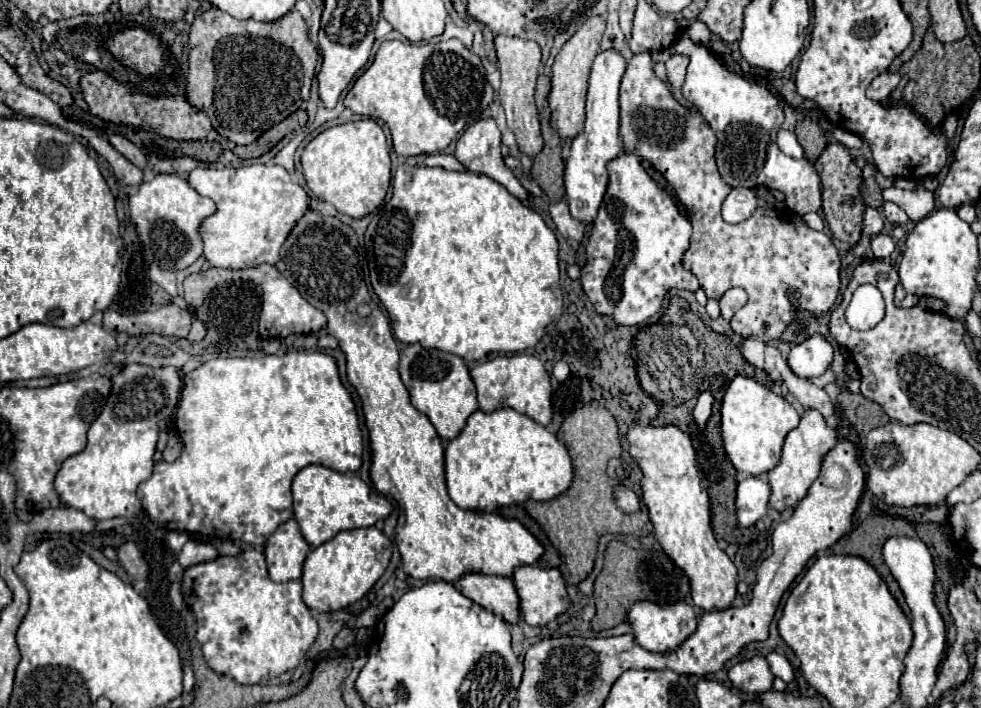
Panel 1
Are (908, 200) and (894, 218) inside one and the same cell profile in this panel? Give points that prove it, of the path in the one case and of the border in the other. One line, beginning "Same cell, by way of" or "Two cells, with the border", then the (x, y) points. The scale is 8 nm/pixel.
Two cells, with the border (881, 201), (891, 201), (892, 203), (896, 203), (898, 207), (901, 207), (906, 212), (906, 215), (908, 215), (910, 221)

